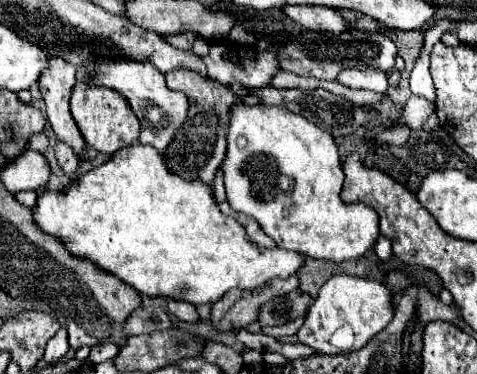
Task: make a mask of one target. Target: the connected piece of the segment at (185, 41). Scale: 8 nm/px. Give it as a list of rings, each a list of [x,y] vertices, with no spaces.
[[[179,32],[179,36],[163,36],[163,38],[167,38],[173,48],[191,50],[193,40],[195,40],[195,32]]]

